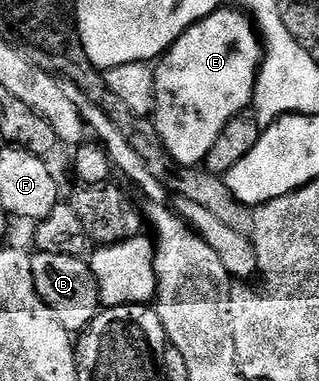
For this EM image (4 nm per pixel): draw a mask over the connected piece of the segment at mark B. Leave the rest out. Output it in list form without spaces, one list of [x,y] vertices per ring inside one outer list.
[[[34,251],[32,257],[31,274],[35,278],[35,290],[39,298],[49,307],[51,314],[59,318],[59,326],[71,334],[84,332],[103,308],[92,267],[80,256]]]

